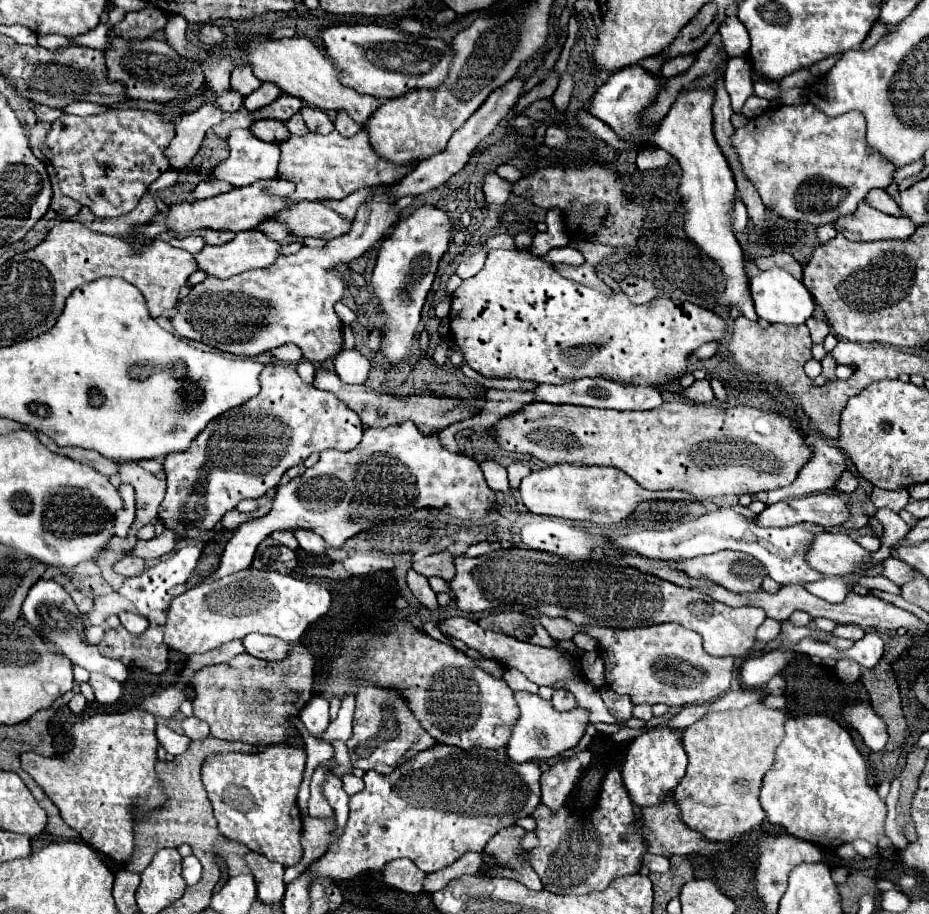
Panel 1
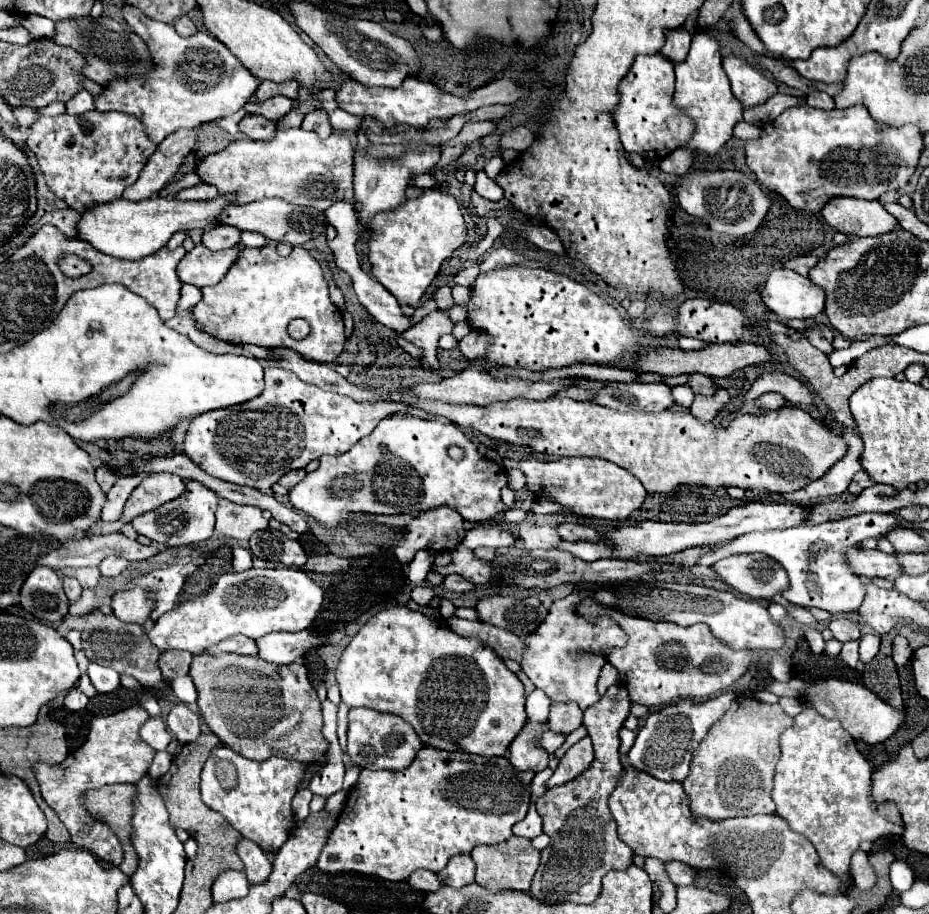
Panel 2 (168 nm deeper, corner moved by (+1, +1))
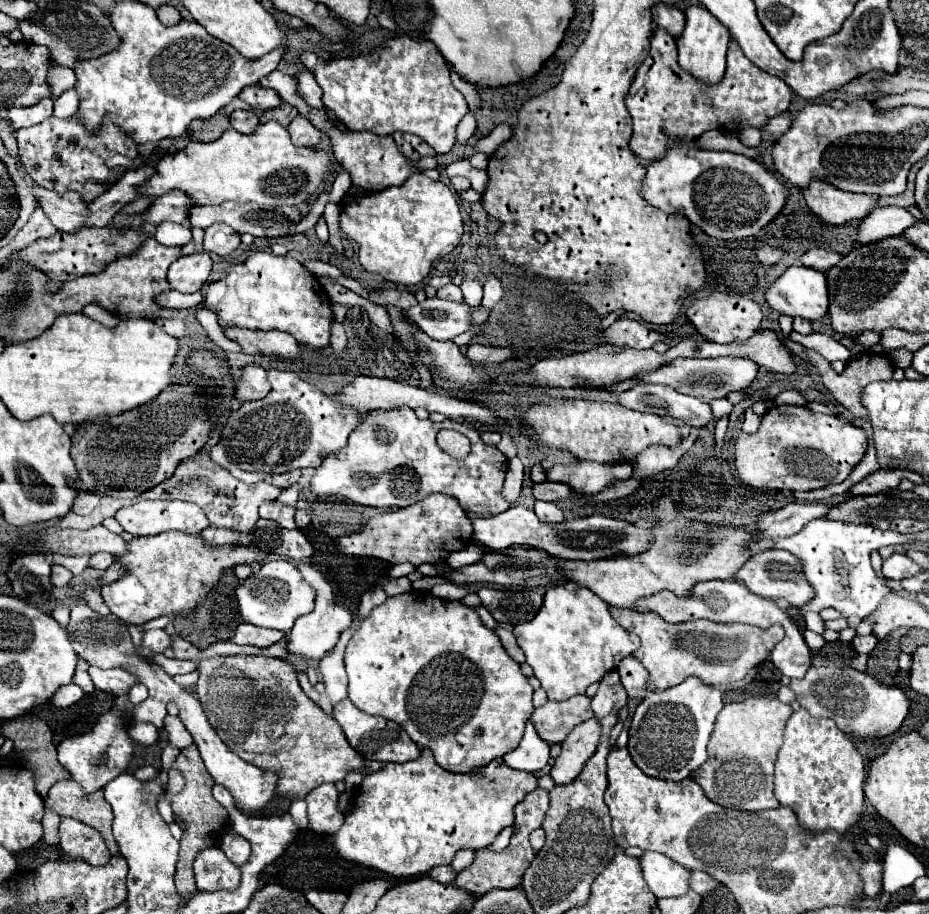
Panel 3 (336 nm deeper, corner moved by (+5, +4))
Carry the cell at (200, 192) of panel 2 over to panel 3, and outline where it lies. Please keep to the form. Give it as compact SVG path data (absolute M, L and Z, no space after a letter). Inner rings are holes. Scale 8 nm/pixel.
M173 189L153 201L153 205L147 209L147 223L153 223L153 225L159 225L163 221L185 223L189 217L189 209L193 205L195 203L187 193Z

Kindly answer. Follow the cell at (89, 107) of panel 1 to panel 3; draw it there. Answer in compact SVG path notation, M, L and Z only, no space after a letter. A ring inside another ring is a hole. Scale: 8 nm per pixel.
M43 99L39 101L37 105L33 107L23 107L23 109L9 109L7 113L7 119L11 121L11 125L15 129L21 129L21 127L31 127L35 123L41 123L45 121L47 117L53 115L53 99Z

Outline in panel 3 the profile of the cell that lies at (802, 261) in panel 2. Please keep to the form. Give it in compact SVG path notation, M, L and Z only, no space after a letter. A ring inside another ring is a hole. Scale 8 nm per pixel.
M811 249L801 255L801 263L815 271L827 271L829 267L839 263L839 257L839 253L833 253L829 249Z

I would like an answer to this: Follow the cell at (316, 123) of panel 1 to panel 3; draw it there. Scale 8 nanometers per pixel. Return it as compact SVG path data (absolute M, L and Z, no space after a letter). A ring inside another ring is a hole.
M297 115L287 129L295 145L317 145L321 139L321 131L305 115Z

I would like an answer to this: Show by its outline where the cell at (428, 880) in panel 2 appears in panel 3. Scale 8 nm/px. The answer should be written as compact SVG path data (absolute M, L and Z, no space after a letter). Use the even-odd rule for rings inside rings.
M433 867L433 869L427 873L427 877L431 877L431 879L437 881L437 883L453 883L457 875L453 873L451 867Z

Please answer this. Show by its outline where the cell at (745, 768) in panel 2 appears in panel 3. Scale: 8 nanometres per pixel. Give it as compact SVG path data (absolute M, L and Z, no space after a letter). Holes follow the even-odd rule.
M749 697L741 703L727 703L717 715L715 731L707 745L707 761L691 773L691 779L701 785L705 795L723 805L743 811L775 809L779 801L773 795L773 765L783 729L793 709L779 699Z

